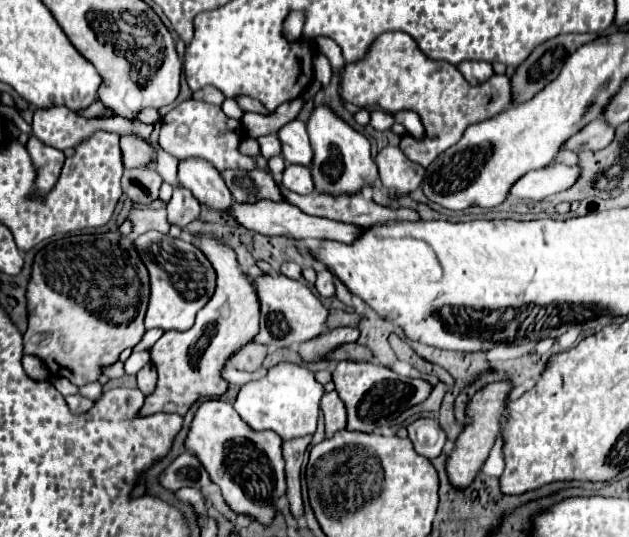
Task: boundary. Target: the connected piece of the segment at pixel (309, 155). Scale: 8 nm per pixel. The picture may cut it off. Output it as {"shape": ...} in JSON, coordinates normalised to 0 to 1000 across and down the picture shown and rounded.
{"shape":[[[466,222],[463,229],[456,229],[453,236],[444,240],[444,259],[450,270],[450,296],[456,304],[469,304],[469,307],[482,307],[491,311],[498,300],[498,277],[488,255],[488,240],[485,229],[479,229],[475,222]]]}

